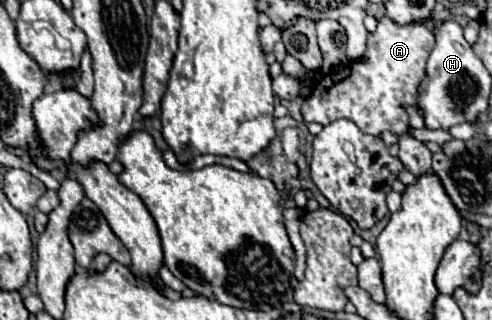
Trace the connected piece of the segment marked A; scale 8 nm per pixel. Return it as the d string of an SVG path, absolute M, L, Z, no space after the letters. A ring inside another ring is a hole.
M387 16L379 18L377 30L369 34L363 58L353 60L343 70L343 78L333 78L331 82L321 80L319 84L323 90L315 86L303 100L301 114L305 122L327 126L337 118L351 118L359 130L371 136L381 136L383 132L393 132L397 136L407 134L409 114L405 108L413 106L421 114L421 108L417 106L417 82L425 78L425 58L429 58L429 50L433 50L435 26L437 22L433 18L405 26L397 26L397 22Z

